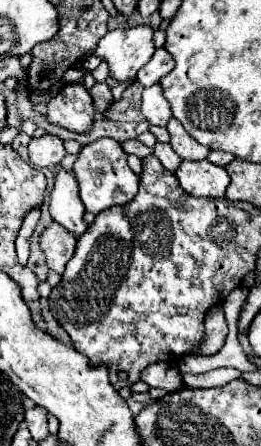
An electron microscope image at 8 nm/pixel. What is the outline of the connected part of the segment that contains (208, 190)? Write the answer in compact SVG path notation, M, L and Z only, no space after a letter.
M209 160L199 162L181 162L175 170L175 178L181 184L181 188L191 196L225 196L225 190L229 186L229 174L225 168L211 164Z

